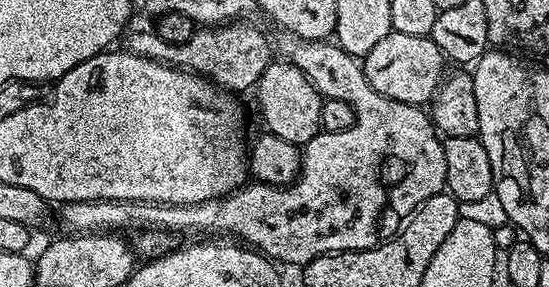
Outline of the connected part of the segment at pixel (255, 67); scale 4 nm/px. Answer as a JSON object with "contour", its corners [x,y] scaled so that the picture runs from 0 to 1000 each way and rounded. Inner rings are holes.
{"contour":[[[441,63],[415,84],[361,94],[352,129],[332,153],[306,153],[279,105],[237,108],[226,129],[224,153],[233,178],[253,188],[260,202],[275,202],[290,213],[291,223],[308,223],[315,237],[335,237],[339,251],[355,251],[361,265],[372,265],[386,293],[413,321],[441,328],[439,321],[450,317],[452,307],[455,317],[468,296],[479,244],[486,244],[486,230],[501,206],[499,157],[483,129],[481,105],[452,84],[450,73],[452,66]]]}

